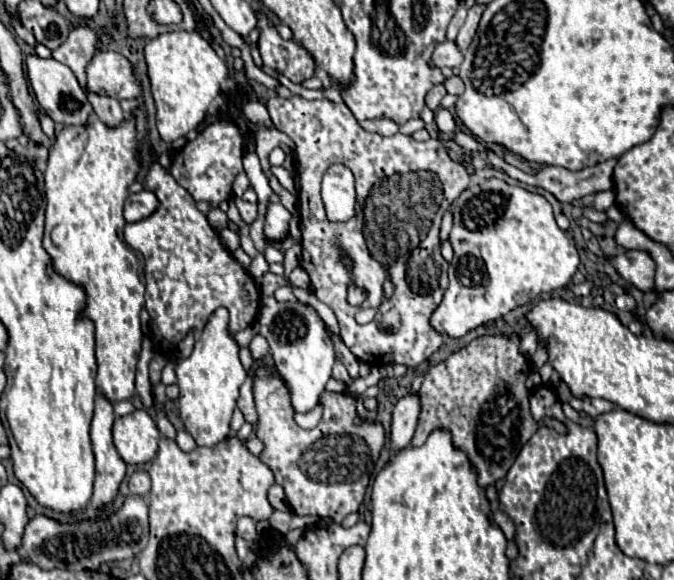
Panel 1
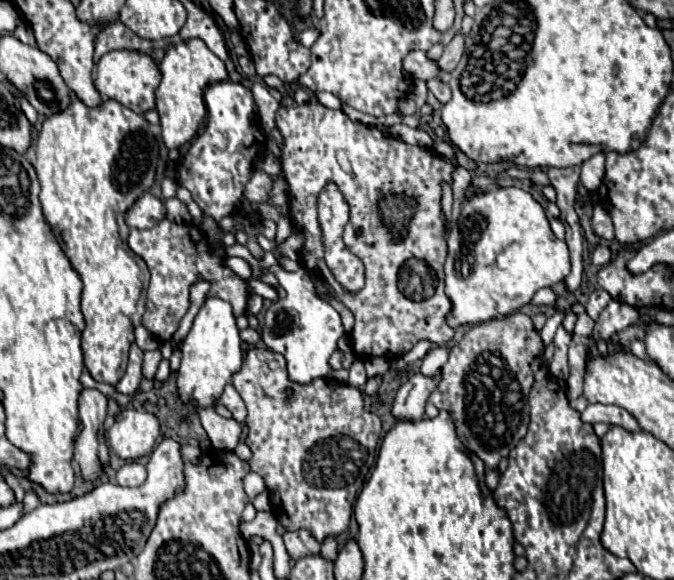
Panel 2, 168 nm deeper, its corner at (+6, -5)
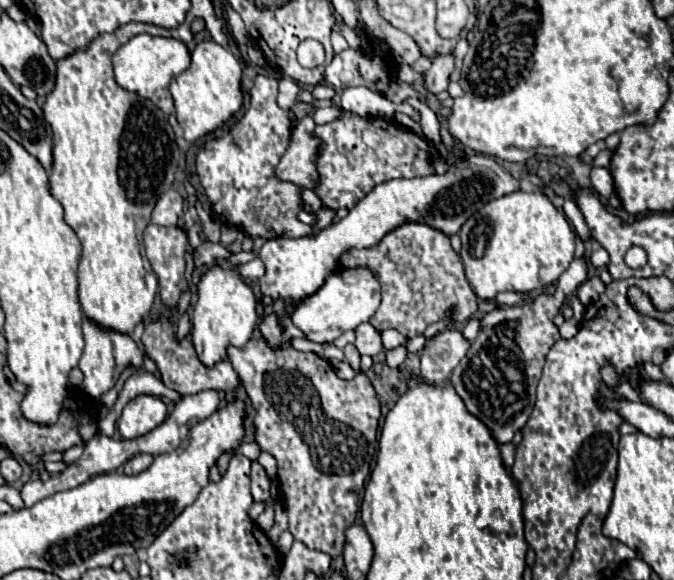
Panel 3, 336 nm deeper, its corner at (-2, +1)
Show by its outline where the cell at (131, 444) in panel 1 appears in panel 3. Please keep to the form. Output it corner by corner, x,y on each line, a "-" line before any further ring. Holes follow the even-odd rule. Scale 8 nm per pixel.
137,396
125,408
117,428
125,440
145,436
167,418
167,406
157,396

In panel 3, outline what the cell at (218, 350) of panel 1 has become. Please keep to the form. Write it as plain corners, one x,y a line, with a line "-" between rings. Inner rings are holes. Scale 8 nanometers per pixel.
261,236
253,238
253,250
251,252
233,254
227,260
229,268
217,266
211,272
207,272
197,284
199,286
199,300
197,300
193,316
191,316
191,324
193,324
191,338
193,338
193,346
195,346
197,356
205,366
215,366
215,364
227,360
227,348
229,346
243,348
247,344
247,340
251,338
253,328
257,326
255,296
253,296
251,288
241,282
239,272
233,266
245,264
245,262
257,258
257,252
259,252
263,242
265,242
265,238
261,238

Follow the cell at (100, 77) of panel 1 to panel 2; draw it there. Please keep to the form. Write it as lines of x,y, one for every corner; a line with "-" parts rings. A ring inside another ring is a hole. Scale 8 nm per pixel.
113,50
105,54
97,64
95,88
101,92
101,96
117,100
123,106
135,110
137,114
155,110
155,90
159,82
161,82
159,64
149,54
143,54
137,50

